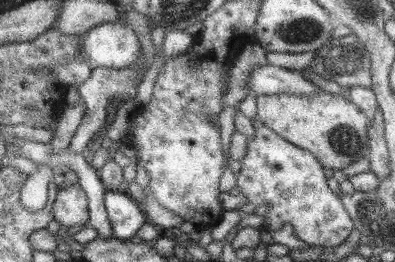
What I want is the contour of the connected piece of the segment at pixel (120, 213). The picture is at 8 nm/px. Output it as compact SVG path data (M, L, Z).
M104 191L104 209L116 239L134 240L134 233L147 223L147 217L140 205L124 192Z

